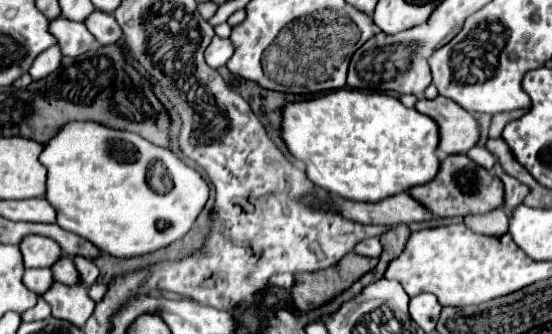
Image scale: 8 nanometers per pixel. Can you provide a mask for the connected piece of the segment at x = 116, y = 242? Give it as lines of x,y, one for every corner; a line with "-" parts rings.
69,122
63,126
59,134
53,134
43,144
39,162
47,168
45,198
51,206
55,206
57,224
63,230
75,232
77,236
89,240
101,252
117,258
141,256
179,240
189,232
209,198
209,186
201,174
183,164
171,150
155,146
145,138
139,138
139,134
111,130
109,126
95,122

